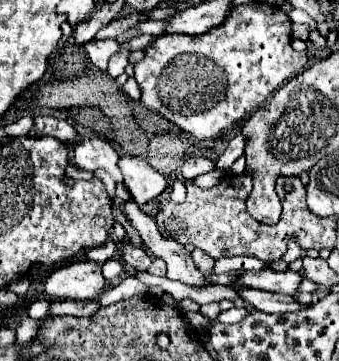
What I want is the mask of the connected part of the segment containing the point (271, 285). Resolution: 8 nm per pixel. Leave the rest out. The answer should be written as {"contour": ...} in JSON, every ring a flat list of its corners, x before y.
{"contour":[[286,269,286,271,244,271,244,275,234,283,234,287,254,287,262,291,282,293,282,295,294,295,300,287,302,275,298,271]]}

